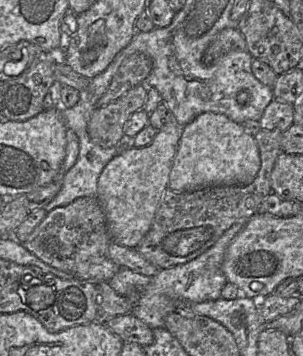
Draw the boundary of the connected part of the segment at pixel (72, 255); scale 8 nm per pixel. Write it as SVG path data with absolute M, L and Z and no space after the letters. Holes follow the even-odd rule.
M81 197L48 212L22 244L47 265L66 273L74 273L77 265L91 257L108 257L111 242L105 215L97 198ZM58 217L62 219L61 225L55 222Z

